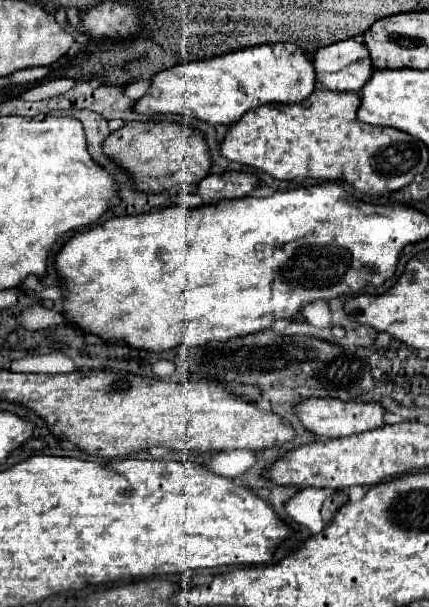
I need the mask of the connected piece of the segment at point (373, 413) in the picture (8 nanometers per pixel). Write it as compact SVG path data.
M302 399L294 405L294 413L300 423L314 433L318 439L336 439L354 433L364 433L370 429L378 429L384 421L384 409L378 403L356 403L356 401L340 401L340 399Z

